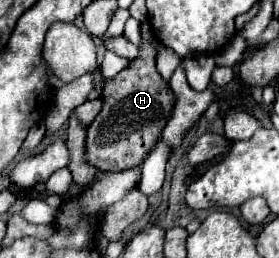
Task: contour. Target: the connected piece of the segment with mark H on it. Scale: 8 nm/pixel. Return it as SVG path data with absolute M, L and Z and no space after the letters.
M147 22L141 24L141 32L141 56L115 78L105 80L103 108L87 128L87 158L103 172L123 172L141 166L151 148L161 140L161 132L173 114L175 94L155 68L157 50L151 46L151 28Z

